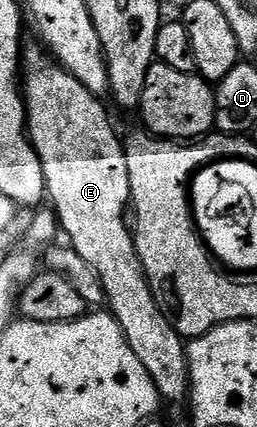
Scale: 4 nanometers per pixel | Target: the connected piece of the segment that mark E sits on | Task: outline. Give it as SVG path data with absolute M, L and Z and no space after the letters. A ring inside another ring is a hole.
M26 45L23 50L27 137L41 161L45 193L48 201L53 201L51 209L57 216L60 233L69 237L66 238L68 245L79 252L79 256L83 256L83 260L87 260L87 264L91 264L91 268L95 268L95 272L99 274L108 313L112 314L119 328L123 328L123 336L127 344L131 344L131 352L135 352L135 356L139 356L139 361L143 363L143 368L147 368L147 376L151 376L162 403L166 407L184 407L189 401L187 342L167 320L165 311L155 300L143 264L139 260L134 231L125 227L125 209L128 211L131 206L125 146L113 131L113 122L101 103L102 99L92 94L74 74L54 61L40 45L37 46Z

